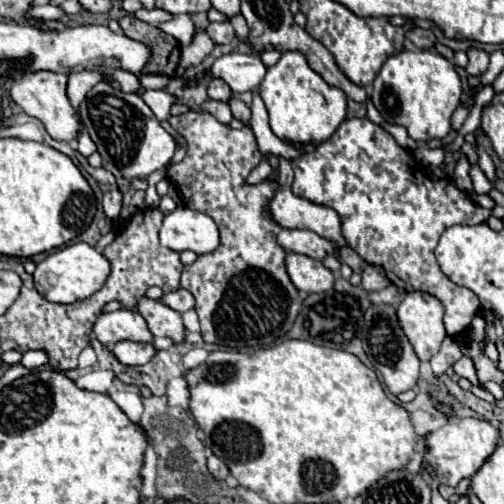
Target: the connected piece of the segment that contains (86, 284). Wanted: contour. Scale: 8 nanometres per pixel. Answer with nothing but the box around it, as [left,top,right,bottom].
[33,241,111,305]

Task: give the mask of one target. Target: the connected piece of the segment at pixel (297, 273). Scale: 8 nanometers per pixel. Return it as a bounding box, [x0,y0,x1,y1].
[285,253,335,293]

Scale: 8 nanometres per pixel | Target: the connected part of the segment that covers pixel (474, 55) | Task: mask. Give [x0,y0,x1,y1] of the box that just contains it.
[465,49,489,75]

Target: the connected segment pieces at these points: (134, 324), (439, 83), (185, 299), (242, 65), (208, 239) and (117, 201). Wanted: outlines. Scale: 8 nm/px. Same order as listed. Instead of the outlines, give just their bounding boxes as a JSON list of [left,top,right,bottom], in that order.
[[93,309,153,347],[371,49,461,143],[159,289,195,313],[211,51,267,93],[161,205,219,255],[103,187,123,221]]

